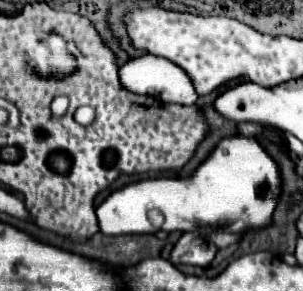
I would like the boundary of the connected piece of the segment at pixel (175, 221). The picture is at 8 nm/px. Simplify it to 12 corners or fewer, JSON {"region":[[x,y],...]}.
{"region":[[224,137],[188,179],[144,179],[98,209],[106,235],[272,225],[274,159]]}

